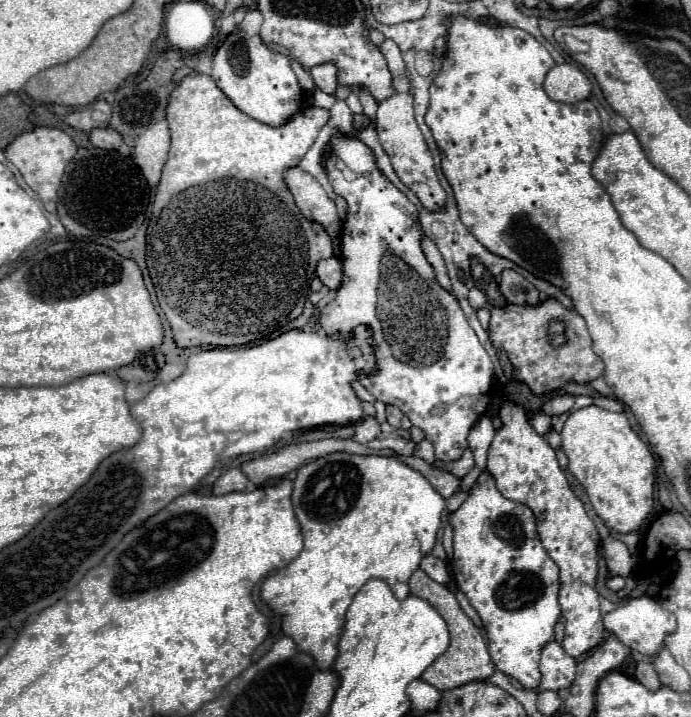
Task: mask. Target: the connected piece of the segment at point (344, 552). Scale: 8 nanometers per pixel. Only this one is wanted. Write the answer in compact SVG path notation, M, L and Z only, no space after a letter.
M333 452L299 468L293 488L293 504L297 520L303 528L305 546L287 568L275 572L263 582L261 598L273 612L281 614L283 632L297 642L299 650L309 652L317 666L327 670L339 654L337 646L345 624L345 612L367 580L385 580L399 600L409 596L409 578L415 570L419 570L421 558L431 554L447 502L421 472L407 466L397 454L359 456Z

